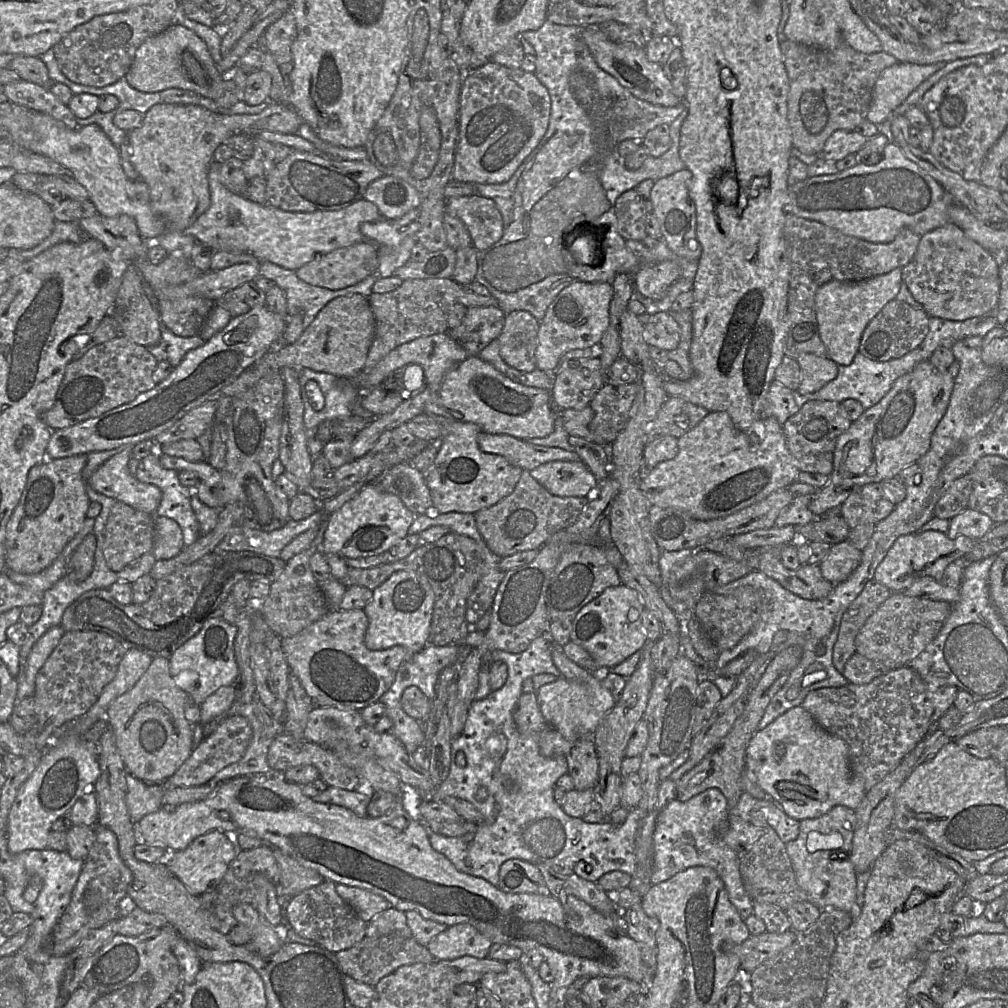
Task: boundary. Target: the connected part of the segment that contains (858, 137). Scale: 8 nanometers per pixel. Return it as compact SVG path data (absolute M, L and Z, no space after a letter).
M836 130L827 139L819 156L837 162L849 154L856 154L866 143L867 138L859 132Z

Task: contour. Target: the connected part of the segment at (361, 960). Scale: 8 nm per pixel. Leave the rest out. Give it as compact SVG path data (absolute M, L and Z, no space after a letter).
M389 908L367 924L363 940L353 947L335 953L342 971L354 980L373 988L378 982L402 966L416 963L432 963L436 959L428 948L419 944L407 924L406 912Z

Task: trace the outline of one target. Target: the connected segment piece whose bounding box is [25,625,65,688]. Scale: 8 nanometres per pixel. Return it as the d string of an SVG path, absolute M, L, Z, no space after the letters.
M60 625L53 626L33 645L27 659L25 670L26 681L33 688L35 688L36 676L39 670L45 664L64 634L65 631Z

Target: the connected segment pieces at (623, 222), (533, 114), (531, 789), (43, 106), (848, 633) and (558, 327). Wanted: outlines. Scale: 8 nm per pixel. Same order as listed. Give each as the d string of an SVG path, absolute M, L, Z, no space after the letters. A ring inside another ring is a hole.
M636 189L627 190L617 198L614 212L617 219L617 230L625 240L642 241L647 236L646 212Z
M492 61L466 72L460 95L459 133L452 178L472 184L508 181L545 135L550 113L548 90L534 73Z
M540 636L521 653L494 650L485 657L484 666L489 666L495 661L502 661L507 665L507 680L500 689L492 691L486 698L472 702L463 731L451 743L451 762L447 778L436 787L430 797L424 798L441 801L450 796L461 798L473 804L481 813L482 821L476 823L473 831L463 836L451 837L429 830L430 843L433 849L443 854L457 870L483 878L494 886L498 886L501 865L509 859L521 859L535 865L545 864L558 873L576 874L590 882L597 882L603 875L612 871L632 875L636 869L634 843L641 810L627 809L629 815L620 826L612 825L609 820L601 823L587 823L582 818L566 814L554 798L556 781L568 773L566 756L555 758L543 756L539 750L539 733L522 734L515 724L513 715L523 694L524 680L543 673L556 677L562 676L553 662L551 645L552 640ZM482 787L488 790L488 797L484 801L479 801L476 793Z
M19 80L4 85L4 99L50 115L63 122L69 128L77 128L77 118L67 105L63 104L56 96L47 92L42 86Z
M873 578L844 612L832 657L833 665L839 672L843 672L846 662L856 652L855 639L862 627L892 593Z
M575 282L564 288L547 308L539 324L536 366L550 373L570 350L598 346L610 323L609 308L613 286L607 282Z

